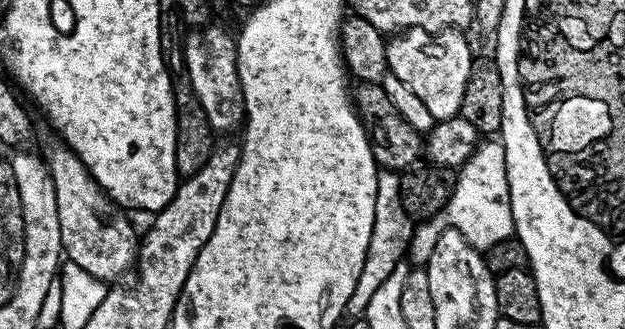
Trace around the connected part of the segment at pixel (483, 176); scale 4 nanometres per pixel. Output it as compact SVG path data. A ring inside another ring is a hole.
M499 140L481 142L457 174L454 191L444 210L445 224L458 229L468 243L479 251L515 236L511 195L507 181L506 152Z

